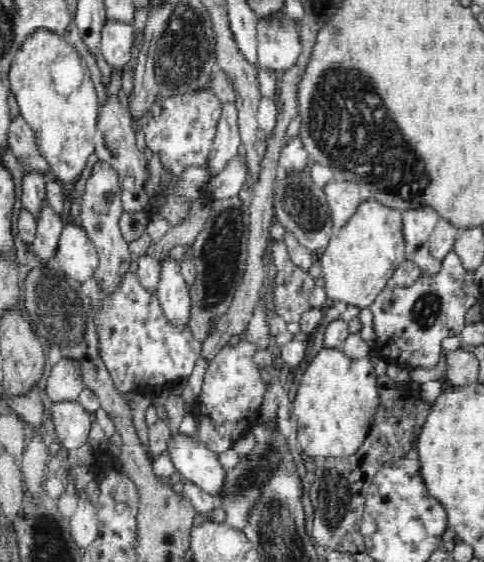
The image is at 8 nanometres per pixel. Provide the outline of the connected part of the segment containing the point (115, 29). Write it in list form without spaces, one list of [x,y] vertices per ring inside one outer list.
[[[121,20],[108,21],[102,29],[100,50],[102,57],[112,67],[121,70],[132,60],[134,44],[133,24]]]

